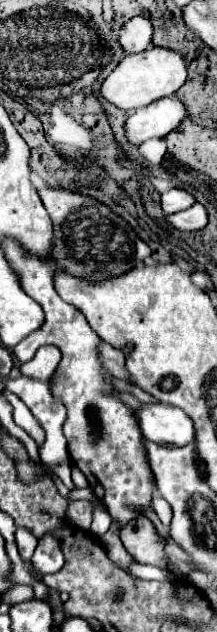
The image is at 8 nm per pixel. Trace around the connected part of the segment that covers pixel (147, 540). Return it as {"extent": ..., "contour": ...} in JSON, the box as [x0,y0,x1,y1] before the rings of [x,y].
{"extent":[121,517,169,567],"contour":[[[139,517],[135,523],[123,527],[121,541],[125,549],[139,561],[155,567],[169,567],[169,557],[165,553],[165,545],[169,543],[167,537],[161,537],[151,519]]]}

